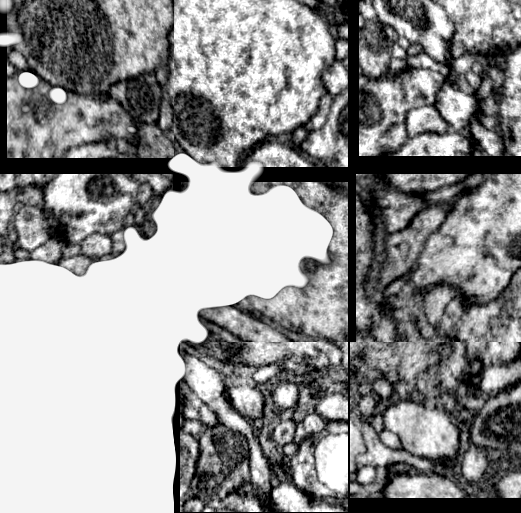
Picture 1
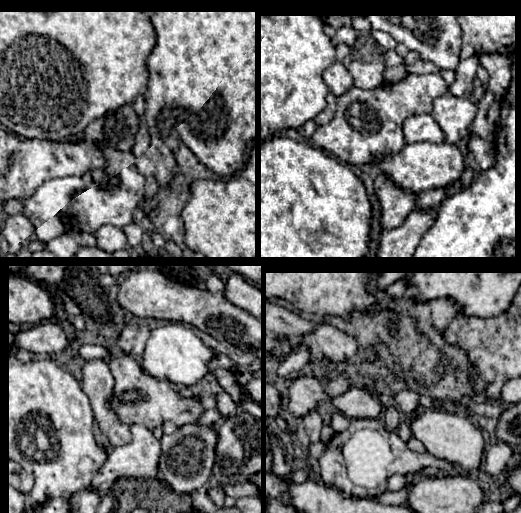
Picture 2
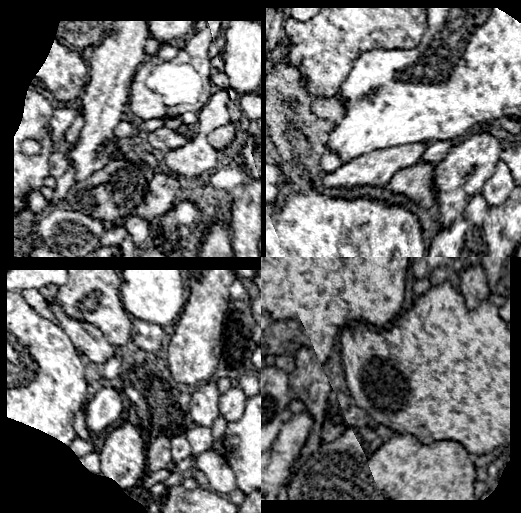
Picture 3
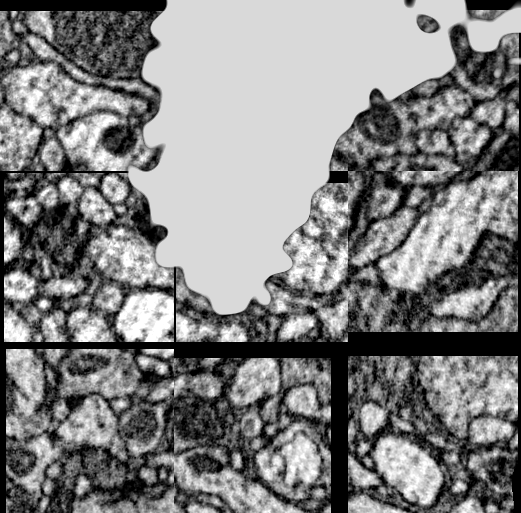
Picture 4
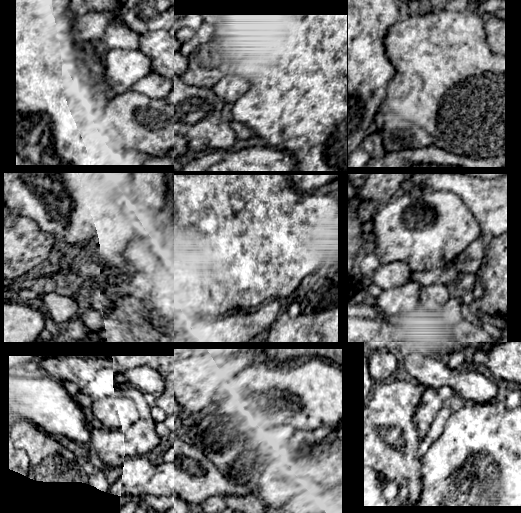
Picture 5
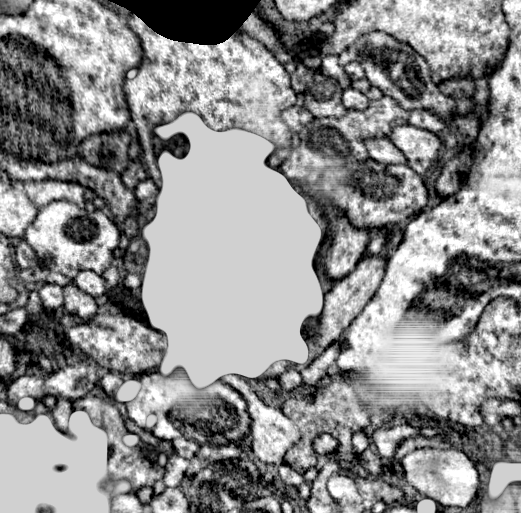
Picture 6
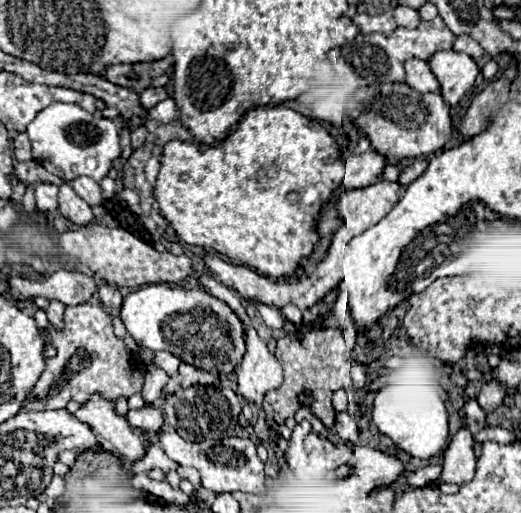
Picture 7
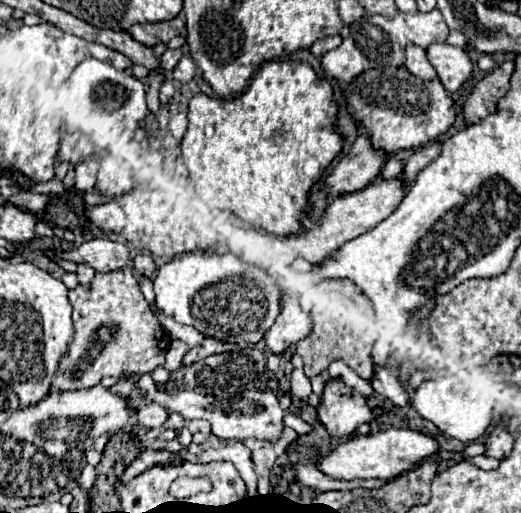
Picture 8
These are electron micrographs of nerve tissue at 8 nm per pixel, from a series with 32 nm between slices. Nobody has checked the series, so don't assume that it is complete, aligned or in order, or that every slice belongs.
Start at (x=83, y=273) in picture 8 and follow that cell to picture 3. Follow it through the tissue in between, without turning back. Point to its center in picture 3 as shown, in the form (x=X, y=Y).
(x=88, y=339)

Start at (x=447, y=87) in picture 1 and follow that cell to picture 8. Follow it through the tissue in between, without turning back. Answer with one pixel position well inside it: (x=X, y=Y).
(x=451, y=65)

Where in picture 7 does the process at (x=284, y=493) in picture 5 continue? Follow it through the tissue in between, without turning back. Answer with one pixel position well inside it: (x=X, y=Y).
(x=150, y=420)

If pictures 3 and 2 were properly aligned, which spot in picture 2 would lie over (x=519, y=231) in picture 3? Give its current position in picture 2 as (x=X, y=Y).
(x=399, y=89)

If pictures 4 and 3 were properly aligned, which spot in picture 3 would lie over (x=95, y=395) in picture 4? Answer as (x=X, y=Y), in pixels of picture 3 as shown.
(x=63, y=278)

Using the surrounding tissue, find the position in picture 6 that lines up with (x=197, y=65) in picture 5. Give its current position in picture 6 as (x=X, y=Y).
(x=333, y=97)

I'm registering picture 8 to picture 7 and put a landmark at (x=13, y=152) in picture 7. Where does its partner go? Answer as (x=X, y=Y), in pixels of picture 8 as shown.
(x=62, y=123)

